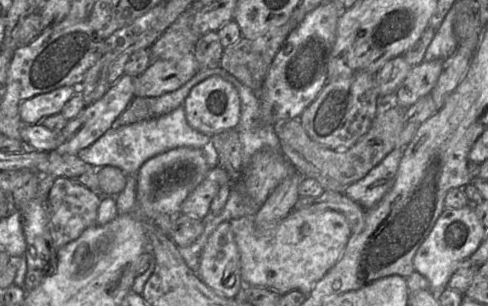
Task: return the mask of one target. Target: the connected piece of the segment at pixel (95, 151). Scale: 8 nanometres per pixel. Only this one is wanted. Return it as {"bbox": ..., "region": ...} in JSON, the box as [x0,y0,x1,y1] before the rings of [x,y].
{"bbox":[78,105,211,175],"region":[[[181,105],[170,113],[158,117],[151,117],[134,124],[111,127],[107,130],[97,141],[90,146],[82,149],[78,153],[78,157],[85,163],[90,164],[96,169],[104,166],[113,166],[121,169],[125,175],[136,175],[140,167],[150,158],[157,156],[161,153],[179,147],[193,147],[201,149],[210,148],[211,136],[201,133],[193,129],[187,122],[184,106]]]}

